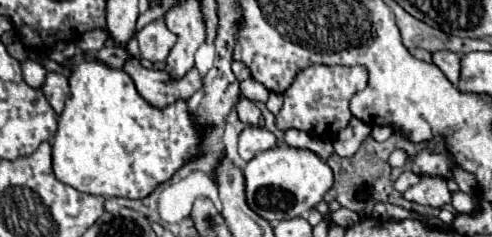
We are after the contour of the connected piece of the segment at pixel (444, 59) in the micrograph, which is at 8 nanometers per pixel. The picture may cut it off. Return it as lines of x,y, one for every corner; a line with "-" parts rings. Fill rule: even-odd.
437,50
433,56
433,64
437,64
441,68
441,72
449,78
451,84
457,84
459,82
459,70
461,70
461,64
459,64
459,54
455,52
447,52
447,50

